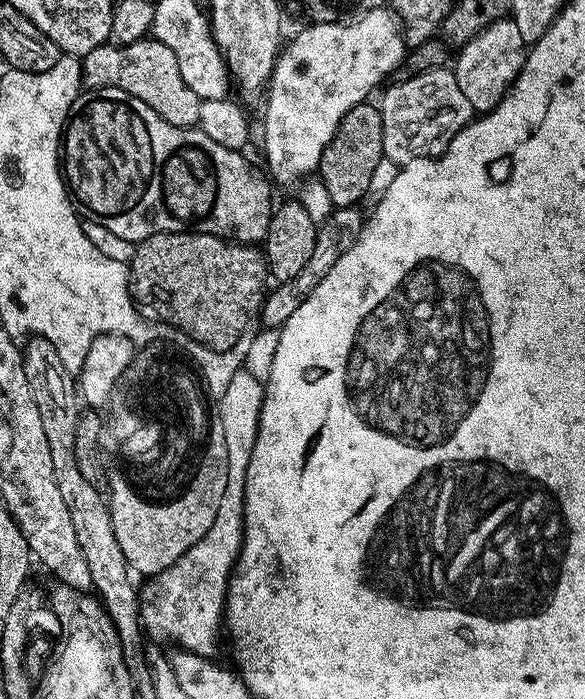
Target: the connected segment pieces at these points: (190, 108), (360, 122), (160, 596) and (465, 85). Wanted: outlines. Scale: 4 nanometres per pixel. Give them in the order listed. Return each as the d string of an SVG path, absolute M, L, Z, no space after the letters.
M153 38L136 43L109 43L96 47L81 61L81 81L85 89L112 88L133 94L150 106L166 122L179 128L195 127L201 116L201 99L186 86L176 54Z
M372 102L354 106L354 110L350 110L350 114L342 118L334 138L328 143L320 159L318 179L325 184L333 205L337 208L359 205L359 200L363 201L367 197L370 177L382 159L385 159L385 155L379 107Z
M242 367L230 378L226 386L226 394L218 401L220 409L220 425L222 426L222 438L226 438L226 446L230 454L230 462L233 467L230 478L226 478L226 491L222 494L222 502L218 505L218 515L214 518L214 526L206 530L206 534L174 566L162 570L158 575L147 581L145 588L139 589L140 594L140 622L149 637L156 642L173 640L177 649L185 652L193 652L199 656L215 657L220 648L220 636L222 640L222 625L224 623L224 600L228 597L228 579L232 576L232 567L236 565L236 559L242 546L244 537L244 470L250 466L250 454L254 450L254 438L258 438L258 422L260 411L264 401L265 381L260 380L254 373L248 372L247 367Z
M503 18L485 26L476 37L459 49L460 61L454 65L458 87L470 102L473 113L490 112L508 93L508 87L514 83L517 74L522 70L526 45L518 26L511 18Z

